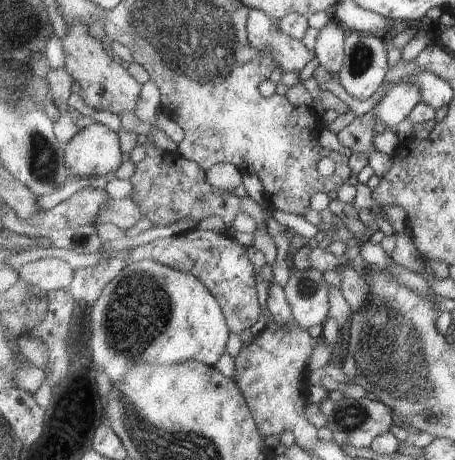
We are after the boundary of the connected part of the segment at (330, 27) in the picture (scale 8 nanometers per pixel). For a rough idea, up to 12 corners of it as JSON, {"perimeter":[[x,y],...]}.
{"perimeter":[[336,20],[319,31],[317,62],[336,77],[345,59],[349,32]]}

